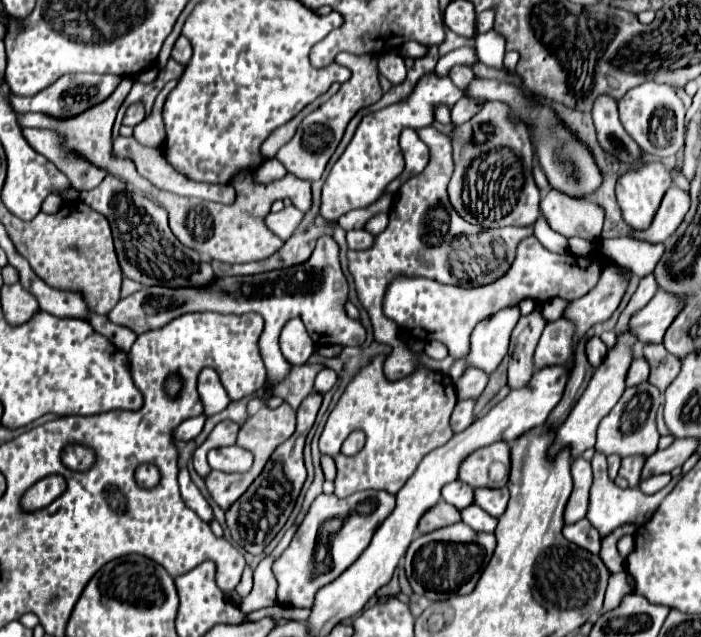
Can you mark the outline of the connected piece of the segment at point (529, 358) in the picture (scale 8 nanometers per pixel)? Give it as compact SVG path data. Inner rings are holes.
M535 308L529 316L519 318L515 330L511 332L509 344L509 368L507 368L507 386L517 390L527 386L533 376L533 352L539 342L539 336L545 328L541 318L541 308Z

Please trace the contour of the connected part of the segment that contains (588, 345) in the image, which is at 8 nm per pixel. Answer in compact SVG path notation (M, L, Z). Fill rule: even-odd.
M591 336L591 338L585 342L585 354L587 354L589 364L591 364L593 368L597 368L597 366L603 362L605 354L607 354L607 346L601 342L599 336Z

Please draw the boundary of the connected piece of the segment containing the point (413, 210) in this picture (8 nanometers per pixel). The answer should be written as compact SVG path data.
M433 126L419 128L419 138L429 148L429 164L417 176L405 180L393 200L389 210L389 224L387 228L375 236L375 242L367 250L349 250L347 264L349 272L355 280L357 298L363 308L369 312L373 324L375 340L397 346L405 344L397 338L395 322L389 322L381 310L383 294L387 284L399 276L423 276L437 280L441 284L459 284L459 286L485 286L501 278L515 260L517 244L533 234L533 226L525 228L481 228L475 224L465 222L447 198L447 184L453 174L453 156L451 156L451 142L445 134L435 130Z

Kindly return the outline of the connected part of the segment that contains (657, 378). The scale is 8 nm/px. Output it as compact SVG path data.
M645 344L643 356L647 356L647 362L651 366L649 382L653 386L657 386L661 392L665 392L665 388L679 374L681 362L677 362L677 358L673 354L669 354L661 344Z

